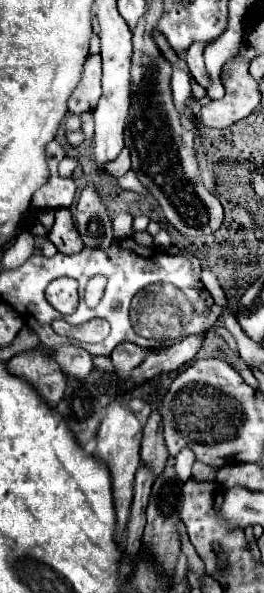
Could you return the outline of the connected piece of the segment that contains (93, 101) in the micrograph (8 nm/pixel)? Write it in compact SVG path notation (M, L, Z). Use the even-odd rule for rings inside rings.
M89 54L83 66L81 82L69 98L69 112L77 116L93 112L93 108L97 108L99 98L101 98L101 54Z

